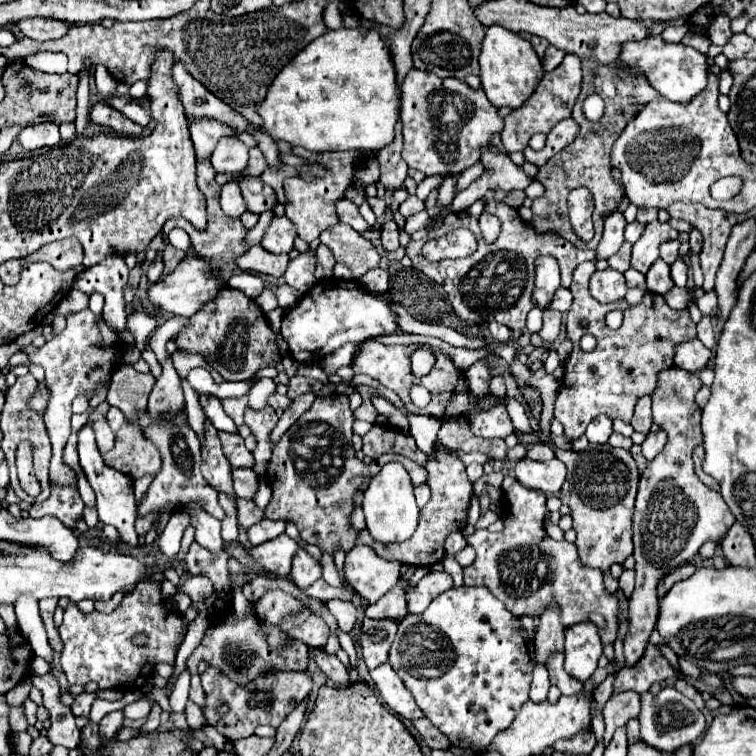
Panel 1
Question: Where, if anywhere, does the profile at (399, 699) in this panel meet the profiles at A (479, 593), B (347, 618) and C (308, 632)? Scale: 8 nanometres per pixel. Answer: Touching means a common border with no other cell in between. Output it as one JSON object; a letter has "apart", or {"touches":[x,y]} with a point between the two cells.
{"A":{"touches":[406,687]},"B":"apart","C":"apart"}

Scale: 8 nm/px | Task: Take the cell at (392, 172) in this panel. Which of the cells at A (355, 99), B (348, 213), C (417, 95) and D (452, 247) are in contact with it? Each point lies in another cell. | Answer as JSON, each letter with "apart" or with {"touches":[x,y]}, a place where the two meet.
{"A":{"touches":[392,139]},"B":"apart","C":{"touches":[401,144]},"D":"apart"}

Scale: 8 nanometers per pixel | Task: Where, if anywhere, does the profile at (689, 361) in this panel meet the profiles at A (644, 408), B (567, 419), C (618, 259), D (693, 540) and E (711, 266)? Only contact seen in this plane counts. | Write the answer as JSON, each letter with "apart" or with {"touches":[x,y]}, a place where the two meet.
{"A":"apart","B":{"touches":[680,343]},"C":"apart","D":{"touches":[685,370]},"E":"apart"}

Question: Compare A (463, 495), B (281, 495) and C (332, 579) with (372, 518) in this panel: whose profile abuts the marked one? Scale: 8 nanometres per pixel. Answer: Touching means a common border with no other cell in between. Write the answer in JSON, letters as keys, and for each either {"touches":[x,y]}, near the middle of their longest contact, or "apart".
{"A":{"touches":[394,542]},"B":{"touches":[402,466]},"C":"apart"}

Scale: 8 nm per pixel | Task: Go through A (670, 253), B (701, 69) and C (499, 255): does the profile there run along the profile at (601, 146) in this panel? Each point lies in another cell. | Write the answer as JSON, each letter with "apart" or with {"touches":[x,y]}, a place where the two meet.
{"A":"apart","B":{"touches":[641,73]},"C":{"touches":[574,244]}}

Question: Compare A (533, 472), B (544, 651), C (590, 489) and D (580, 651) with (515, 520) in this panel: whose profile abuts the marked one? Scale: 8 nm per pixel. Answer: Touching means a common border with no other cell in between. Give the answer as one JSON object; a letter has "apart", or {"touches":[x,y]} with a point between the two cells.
{"A":{"touches":[528,487]},"B":{"touches":[558,613]},"C":{"touches":[579,560]},"D":{"touches":[576,623]}}

